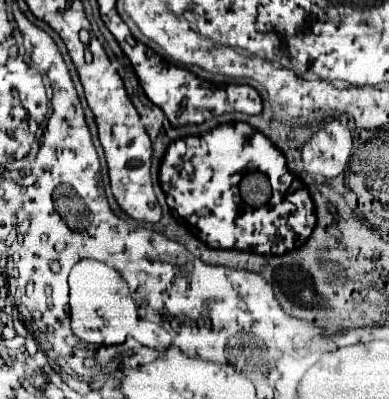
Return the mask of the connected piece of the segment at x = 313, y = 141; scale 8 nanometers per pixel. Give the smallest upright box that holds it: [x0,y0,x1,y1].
[301,115,351,179]

